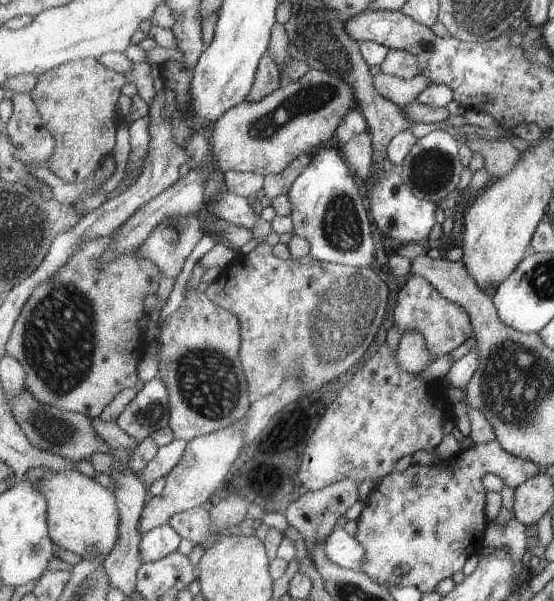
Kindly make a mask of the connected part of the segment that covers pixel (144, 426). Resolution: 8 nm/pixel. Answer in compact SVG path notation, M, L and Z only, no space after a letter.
M160 378L145 383L117 423L132 438L143 441L156 430L169 426L170 417L170 388Z

